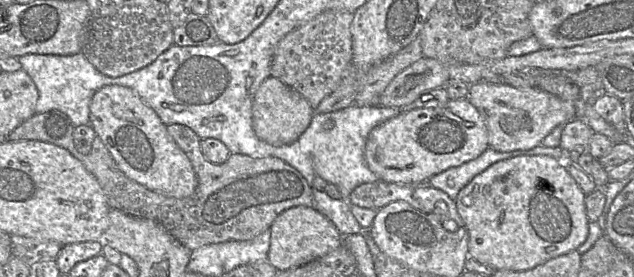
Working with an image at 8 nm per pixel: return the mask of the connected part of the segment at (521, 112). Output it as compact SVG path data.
M477 82L469 86L467 100L479 112L488 131L489 147L502 152L530 150L558 125L577 117L577 106L540 88L516 88L502 83Z

